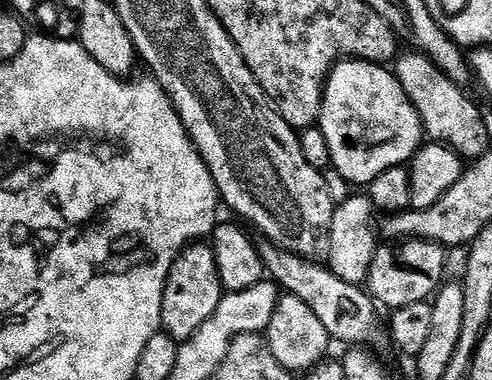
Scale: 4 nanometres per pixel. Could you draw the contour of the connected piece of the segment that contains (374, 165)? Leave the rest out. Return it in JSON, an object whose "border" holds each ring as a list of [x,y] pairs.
{"border":[[[353,60],[333,68],[324,84],[318,128],[330,148],[331,169],[360,188],[390,168],[411,163],[426,142],[422,120],[395,73],[372,62]]]}

